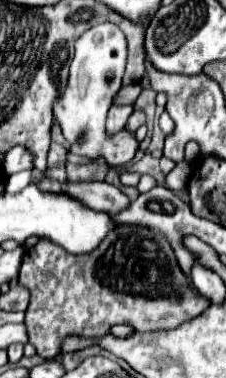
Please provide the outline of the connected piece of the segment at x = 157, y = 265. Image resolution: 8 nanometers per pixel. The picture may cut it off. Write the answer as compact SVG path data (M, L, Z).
M119 225L95 249L95 253L89 255L71 255L51 241L39 241L35 247L27 249L17 281L31 293L31 301L25 313L25 325L29 343L43 359L59 357L63 341L67 337L103 337L109 333L111 325L117 323L133 325L141 333L171 331L209 307L209 301L205 301L205 297L191 291L187 277L181 273L175 261L169 241L143 225Z

